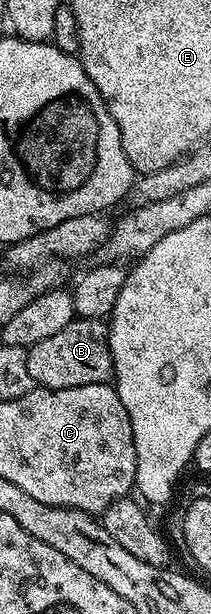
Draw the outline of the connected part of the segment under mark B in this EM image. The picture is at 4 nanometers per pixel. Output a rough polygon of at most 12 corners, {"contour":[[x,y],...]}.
{"contour":[[76,319],[27,349],[40,388],[106,384],[103,320]]}

